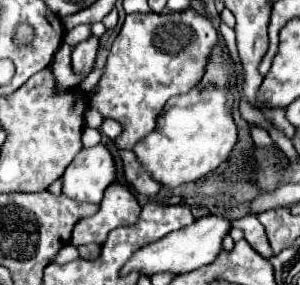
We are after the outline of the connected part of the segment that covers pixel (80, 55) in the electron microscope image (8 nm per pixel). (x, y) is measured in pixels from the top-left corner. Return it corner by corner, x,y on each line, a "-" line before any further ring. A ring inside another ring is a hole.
89,37
87,41
73,47
71,67
77,75
89,75
91,73
93,63
95,63
95,55
97,55
97,47
99,47
97,37

